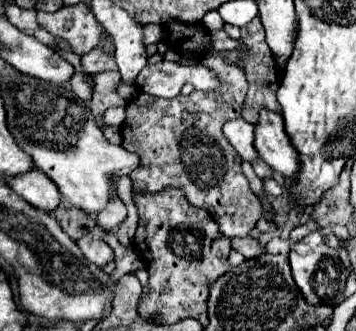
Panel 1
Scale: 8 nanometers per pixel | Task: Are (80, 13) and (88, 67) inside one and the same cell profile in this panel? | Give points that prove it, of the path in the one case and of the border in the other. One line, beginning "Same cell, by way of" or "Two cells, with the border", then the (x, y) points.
Two cells, with the border (80, 57), (94, 49), (101, 49), (103, 52), (114, 57)

